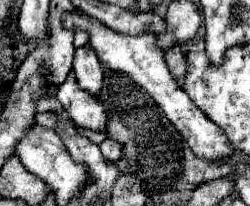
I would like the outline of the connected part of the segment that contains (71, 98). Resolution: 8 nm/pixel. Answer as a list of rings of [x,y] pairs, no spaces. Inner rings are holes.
[[[70,73],[68,79],[58,87],[56,99],[62,103],[64,111],[78,127],[98,133],[106,129],[108,117],[104,105],[100,103],[100,99],[90,97],[90,93],[82,93],[82,89],[78,89],[74,73]]]

